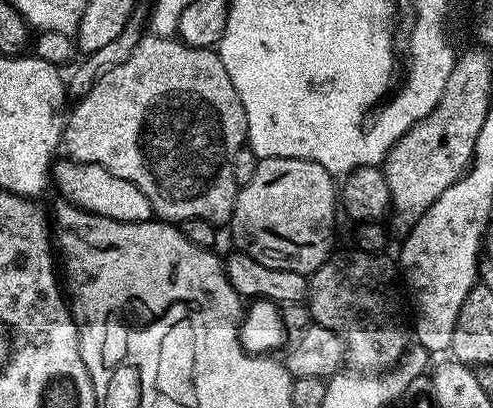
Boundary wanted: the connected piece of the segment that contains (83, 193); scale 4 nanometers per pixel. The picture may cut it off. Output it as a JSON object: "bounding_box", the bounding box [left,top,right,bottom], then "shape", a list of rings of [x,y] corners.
{"bounding_box":[51,160,154,222],"shape":[[[72,160],[54,161],[51,171],[51,182],[54,187],[65,193],[64,197],[75,206],[80,206],[89,214],[98,214],[111,220],[120,222],[147,222],[154,217],[153,205],[147,196],[131,180],[123,180],[107,168],[99,164],[87,164],[86,162],[74,162]]]}

